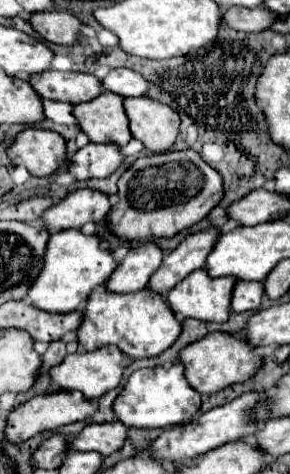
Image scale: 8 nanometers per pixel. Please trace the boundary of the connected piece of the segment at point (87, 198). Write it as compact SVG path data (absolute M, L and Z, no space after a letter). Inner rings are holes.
M76 189L48 207L40 221L48 233L62 229L80 229L88 221L102 221L110 211L108 195L94 189Z

